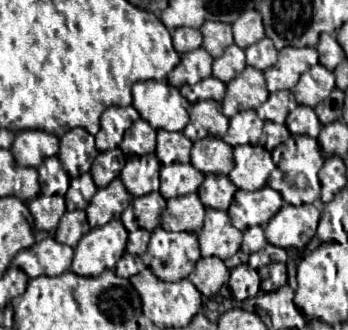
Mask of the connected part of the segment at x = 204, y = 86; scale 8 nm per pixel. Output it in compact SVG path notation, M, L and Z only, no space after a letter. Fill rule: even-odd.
M206 78L206 80L200 80L198 84L194 86L182 86L180 88L184 98L190 103L198 102L198 100L216 100L216 102L222 102L224 94L226 94L226 84L220 82L218 78Z

